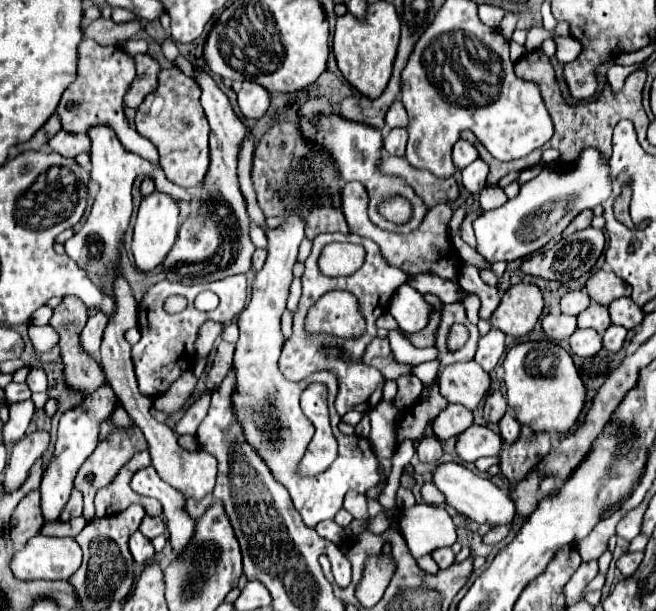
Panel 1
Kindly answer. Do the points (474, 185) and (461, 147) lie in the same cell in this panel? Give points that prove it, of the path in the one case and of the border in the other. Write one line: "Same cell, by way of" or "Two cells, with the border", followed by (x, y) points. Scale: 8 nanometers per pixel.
Two cells, with the border (462, 170), (465, 167), (467, 167), (467, 165), (470, 165), (471, 163), (473, 163), (473, 161), (476, 161), (479, 158)

